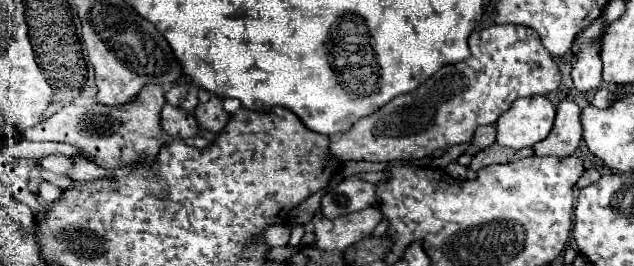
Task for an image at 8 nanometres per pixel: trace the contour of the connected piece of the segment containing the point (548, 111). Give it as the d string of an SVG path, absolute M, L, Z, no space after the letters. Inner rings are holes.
M544 95L522 97L496 121L496 143L510 149L534 147L554 125L556 109Z

